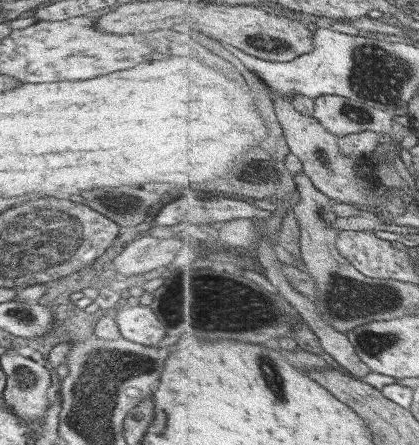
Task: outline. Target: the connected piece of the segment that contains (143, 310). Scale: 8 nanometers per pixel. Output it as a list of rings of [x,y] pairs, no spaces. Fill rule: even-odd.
[[[146,304],[123,306],[115,310],[119,336],[137,345],[156,347],[165,336],[165,329]]]

